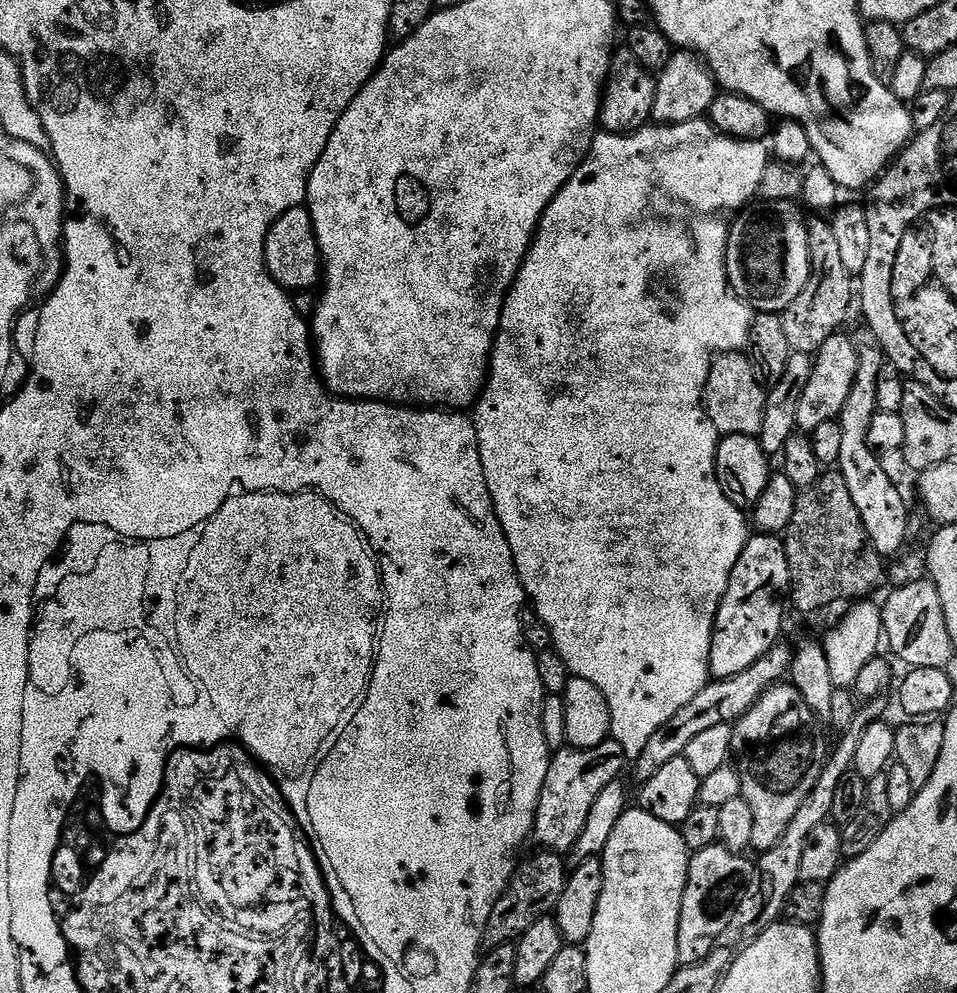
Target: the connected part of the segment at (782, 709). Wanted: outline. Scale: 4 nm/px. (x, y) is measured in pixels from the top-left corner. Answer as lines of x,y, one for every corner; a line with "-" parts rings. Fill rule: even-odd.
790,682
775,684
745,716
737,720
732,729
732,750
735,763
740,769
740,795
754,813
754,838
752,848
763,854
778,846
782,834
786,834
786,826
798,814
798,806
806,802
810,790
818,782
824,765
830,755
830,744
824,741
824,732
820,729
821,721
814,710
806,704
806,698
798,692

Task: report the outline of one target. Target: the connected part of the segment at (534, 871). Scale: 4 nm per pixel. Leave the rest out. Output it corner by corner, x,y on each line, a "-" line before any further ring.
536,850
529,860
520,860
513,872
506,890
494,902
494,910
490,910
490,918
486,922
484,944
489,949
503,944
515,944
538,918
555,913
558,898
562,898
562,890
568,881
569,865
564,865
565,857
559,852

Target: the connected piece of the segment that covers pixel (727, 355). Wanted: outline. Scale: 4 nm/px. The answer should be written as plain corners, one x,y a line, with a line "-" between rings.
725,352
713,359
707,386
704,388
704,408
721,436
746,434
759,437
762,418
766,415
767,397
765,385
760,382
755,367
743,353

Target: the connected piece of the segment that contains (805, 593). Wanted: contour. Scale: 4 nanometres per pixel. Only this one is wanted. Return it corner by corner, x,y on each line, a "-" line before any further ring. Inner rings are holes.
828,470
821,474
813,485
803,489
797,495
794,506
794,518
790,518
790,526
782,536
786,558
790,562
792,583
790,600
796,603
800,612
816,612
819,608
828,608
839,600
856,602
868,598
884,584
885,557
878,554
868,542
866,526
858,514
858,506
854,506
854,498
850,498
850,490
846,487
846,478
838,470

